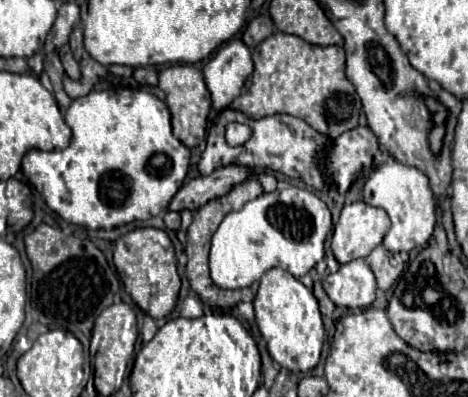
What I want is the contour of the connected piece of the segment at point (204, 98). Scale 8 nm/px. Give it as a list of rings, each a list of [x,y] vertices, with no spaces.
[[[178,64],[178,66],[168,66],[166,70],[160,72],[160,82],[158,88],[166,94],[166,104],[172,116],[172,134],[184,142],[184,146],[194,148],[198,146],[204,136],[206,136],[206,126],[208,126],[208,112],[210,112],[210,94],[204,84],[204,76],[200,70],[188,64]]]

